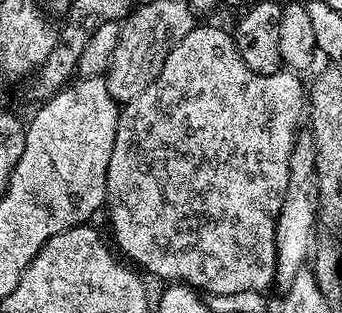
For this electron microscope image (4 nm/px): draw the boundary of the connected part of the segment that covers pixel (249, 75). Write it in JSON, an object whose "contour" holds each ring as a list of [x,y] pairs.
{"contour":[[[197,24],[190,32],[190,36],[185,36],[185,38],[174,47],[170,52],[170,56],[166,56],[166,60],[162,64],[162,72],[158,72],[158,76],[149,84],[146,88],[146,92],[142,92],[134,100],[123,103],[120,119],[118,120],[118,128],[114,136],[114,152],[110,152],[110,168],[106,176],[106,188],[108,189],[106,211],[108,210],[109,216],[112,217],[113,235],[111,234],[111,237],[114,239],[114,242],[114,237],[116,237],[117,243],[115,242],[115,245],[118,247],[119,253],[123,255],[129,263],[135,264],[141,271],[149,270],[156,278],[168,278],[164,280],[171,280],[176,284],[183,283],[183,285],[193,287],[197,291],[203,292],[208,296],[212,294],[242,292],[243,289],[264,292],[267,291],[267,286],[271,287],[273,285],[276,276],[276,218],[280,215],[282,200],[286,196],[286,180],[290,176],[290,152],[292,151],[292,145],[296,142],[296,135],[298,133],[298,127],[296,127],[296,125],[299,124],[300,118],[302,122],[302,115],[306,110],[306,86],[303,81],[300,83],[300,78],[301,75],[299,73],[293,72],[287,68],[281,68],[281,70],[274,72],[270,76],[262,76],[258,72],[250,72],[250,68],[246,68],[246,60],[242,60],[242,56],[238,56],[235,37],[233,37],[229,31],[227,34],[220,26],[204,26],[204,24]]]}

